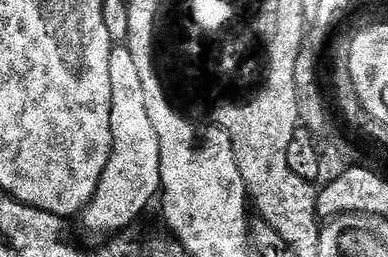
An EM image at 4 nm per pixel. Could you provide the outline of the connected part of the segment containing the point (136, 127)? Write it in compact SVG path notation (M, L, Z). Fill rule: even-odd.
M125 45L112 46L111 56L109 57L109 86L111 86L111 92L113 93L113 101L111 102L111 108L109 109L109 125L111 126L111 132L113 133L111 156L109 157L109 165L105 165L105 173L101 175L101 181L95 190L95 196L81 212L81 220L83 219L83 227L89 234L115 237L120 233L126 232L123 230L125 230L130 223L137 222L138 219L142 217L143 210L145 210L154 199L156 202L157 196L160 194L163 185L163 178L161 177L161 141L157 139L157 129L153 129L153 121L149 118L149 112L147 106L145 106L145 88L141 82L141 69L137 69L137 64L133 61L133 53L129 53L129 49Z

